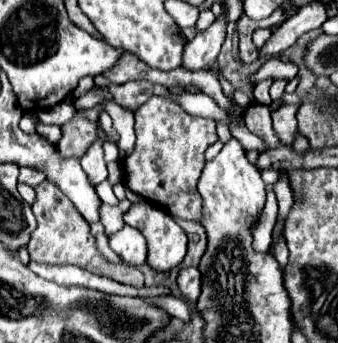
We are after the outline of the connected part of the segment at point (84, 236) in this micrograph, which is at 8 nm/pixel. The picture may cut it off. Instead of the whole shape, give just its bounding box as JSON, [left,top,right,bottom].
[27,180,143,286]

